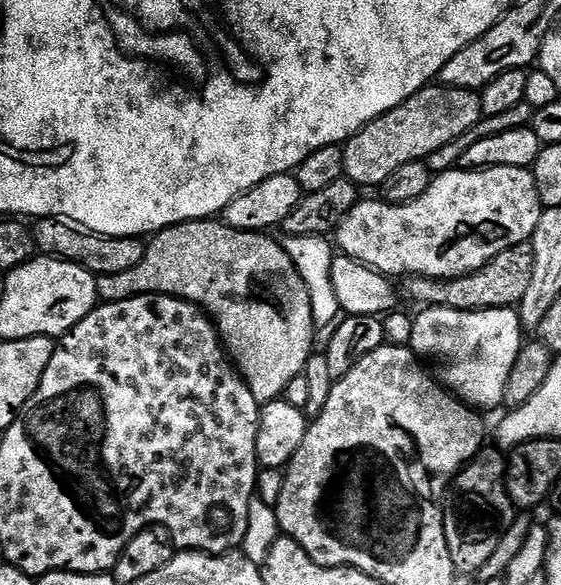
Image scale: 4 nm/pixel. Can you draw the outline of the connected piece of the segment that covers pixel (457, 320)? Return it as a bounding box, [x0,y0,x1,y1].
[430,308,525,408]

